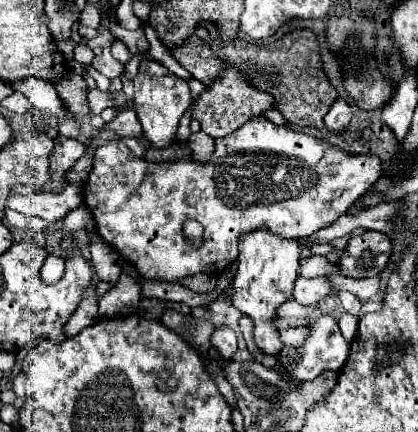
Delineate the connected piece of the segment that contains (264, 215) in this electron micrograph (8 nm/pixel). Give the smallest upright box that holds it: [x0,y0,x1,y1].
[83,117,381,281]

